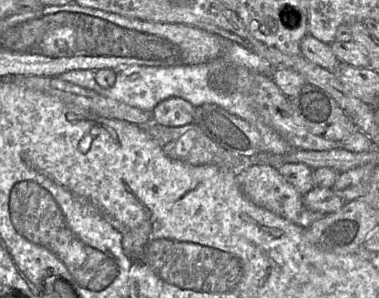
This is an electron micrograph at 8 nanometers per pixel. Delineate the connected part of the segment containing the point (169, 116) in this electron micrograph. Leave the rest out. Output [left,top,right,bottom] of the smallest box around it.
[152,97,194,127]

